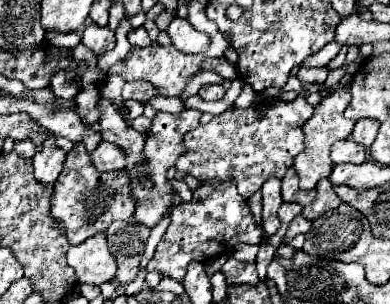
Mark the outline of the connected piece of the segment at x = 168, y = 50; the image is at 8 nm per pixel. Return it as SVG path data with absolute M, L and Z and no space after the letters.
M217 33L215 37L211 37L211 45L209 45L207 53L203 53L203 55L187 55L187 53L175 49L173 45L163 47L163 45L159 45L159 43L153 41L145 49L131 47L129 55L125 59L117 61L115 65L111 65L107 73L109 75L121 75L125 81L137 81L137 79L141 79L141 81L151 83L159 93L163 93L167 97L179 97L183 93L187 81L193 75L197 75L199 71L203 71L205 59L221 59L223 53L225 53L225 49L227 49L227 41L225 41L225 37L221 33Z

